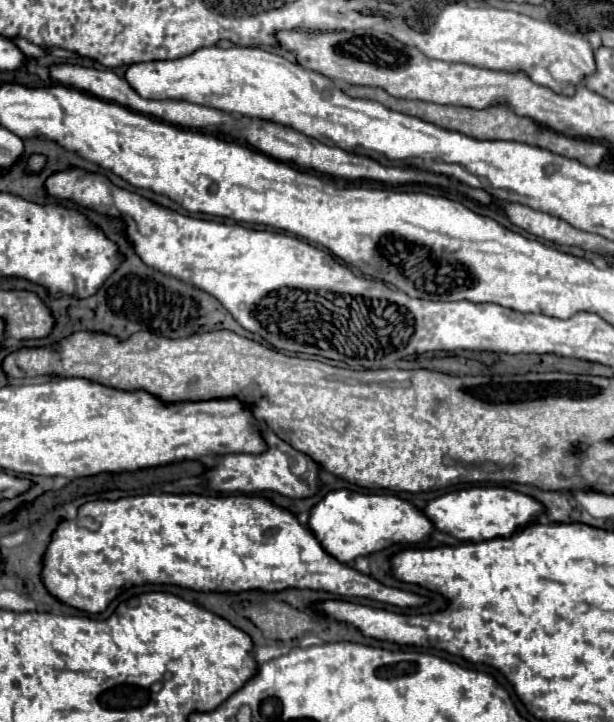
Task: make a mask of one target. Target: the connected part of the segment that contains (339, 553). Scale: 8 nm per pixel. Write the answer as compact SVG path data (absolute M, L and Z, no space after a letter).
M346 488L328 492L316 506L312 506L308 528L320 540L324 550L344 564L392 544L426 542L434 530L432 522L422 514L422 510L414 508L406 500L400 500L392 494L360 494Z

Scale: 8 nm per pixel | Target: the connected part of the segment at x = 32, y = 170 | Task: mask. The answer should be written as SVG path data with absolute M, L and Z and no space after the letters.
M32 154L32 156L28 158L28 162L26 162L26 172L28 172L28 174L40 174L42 168L44 168L44 164L46 164L46 156L42 156L42 154Z

